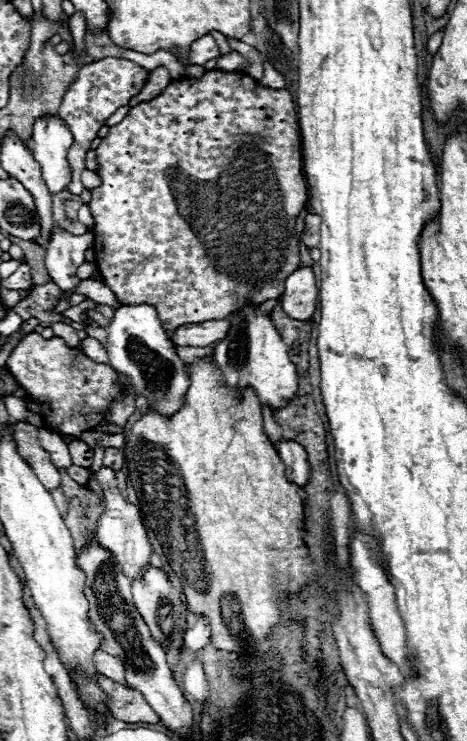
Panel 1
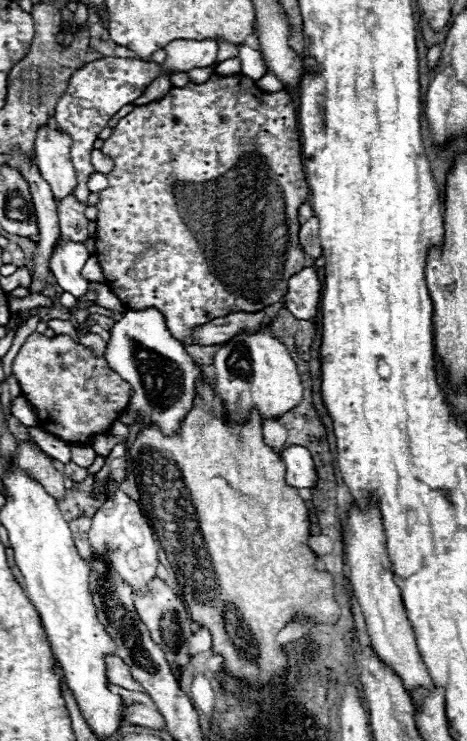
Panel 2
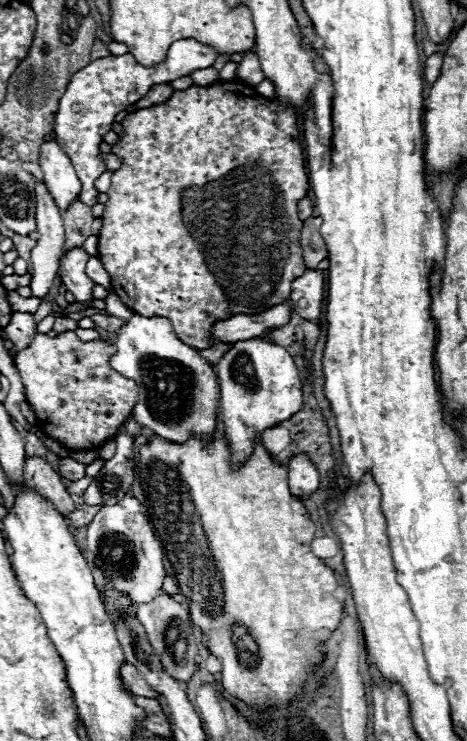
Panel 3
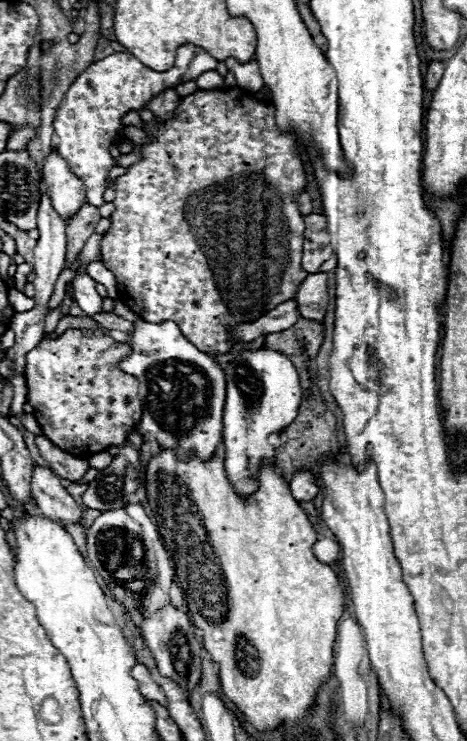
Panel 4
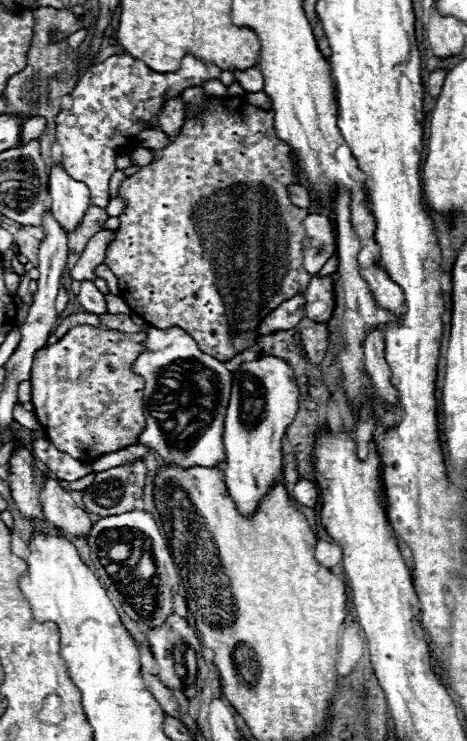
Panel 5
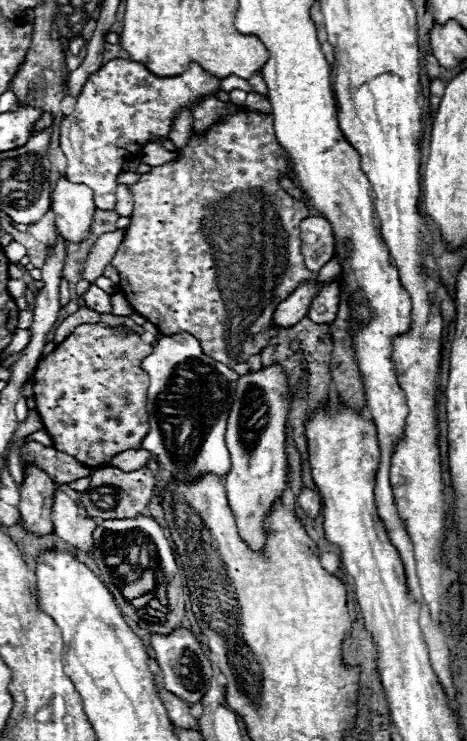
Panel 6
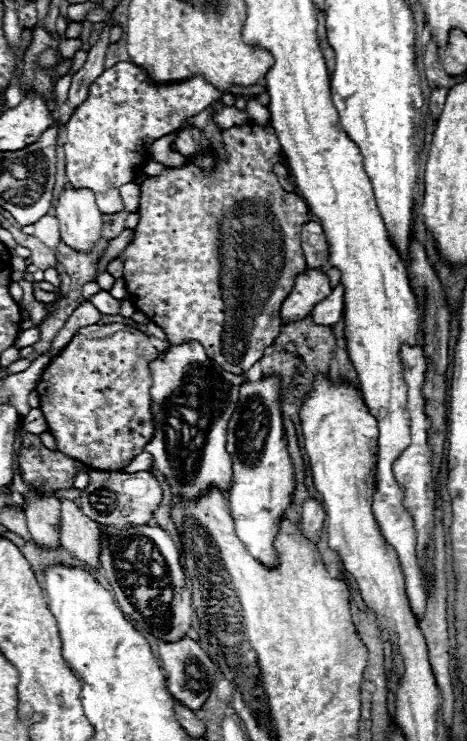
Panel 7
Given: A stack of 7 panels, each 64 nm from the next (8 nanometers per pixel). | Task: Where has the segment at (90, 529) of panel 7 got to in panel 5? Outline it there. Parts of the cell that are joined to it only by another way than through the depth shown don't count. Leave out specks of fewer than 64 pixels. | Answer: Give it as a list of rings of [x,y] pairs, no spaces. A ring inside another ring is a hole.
[[[46,476],[44,490],[40,492],[40,500],[44,504],[46,522],[56,528],[66,538],[86,538],[92,528],[92,520],[86,510],[82,510],[72,496],[50,476]]]

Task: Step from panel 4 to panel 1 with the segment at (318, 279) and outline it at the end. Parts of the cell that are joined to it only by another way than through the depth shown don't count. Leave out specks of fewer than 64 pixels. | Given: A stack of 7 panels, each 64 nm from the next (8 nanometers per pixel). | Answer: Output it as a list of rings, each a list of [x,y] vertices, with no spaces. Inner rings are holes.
[[[300,268],[286,278],[286,290],[280,298],[284,312],[294,320],[310,320],[318,304],[318,284],[312,268]]]

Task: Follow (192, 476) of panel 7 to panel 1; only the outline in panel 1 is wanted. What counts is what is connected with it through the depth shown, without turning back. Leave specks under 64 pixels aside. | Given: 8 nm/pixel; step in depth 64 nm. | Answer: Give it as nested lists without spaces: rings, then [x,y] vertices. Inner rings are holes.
[[[126,306],[114,310],[114,318],[108,332],[108,364],[122,376],[126,376],[132,384],[136,398],[144,396],[152,410],[162,416],[172,416],[184,406],[184,398],[190,386],[188,364],[178,356],[176,344],[170,340],[168,332],[164,330],[158,312],[154,306]]]

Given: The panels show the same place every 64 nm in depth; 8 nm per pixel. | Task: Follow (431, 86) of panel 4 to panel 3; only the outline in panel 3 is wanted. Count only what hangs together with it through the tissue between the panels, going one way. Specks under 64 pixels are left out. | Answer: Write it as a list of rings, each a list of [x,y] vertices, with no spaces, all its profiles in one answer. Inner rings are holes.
[[[435,53],[427,58],[425,62],[424,79],[429,84],[433,84],[440,75],[443,56],[442,53]]]

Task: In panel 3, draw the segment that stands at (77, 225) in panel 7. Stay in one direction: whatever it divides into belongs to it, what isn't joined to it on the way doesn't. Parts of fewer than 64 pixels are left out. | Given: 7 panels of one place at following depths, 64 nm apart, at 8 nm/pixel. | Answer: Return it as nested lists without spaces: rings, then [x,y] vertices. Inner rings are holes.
[[[54,136],[42,144],[40,168],[44,172],[44,184],[48,186],[48,192],[52,194],[58,210],[64,212],[74,200],[78,200],[82,182],[78,180],[70,158],[62,152]]]

